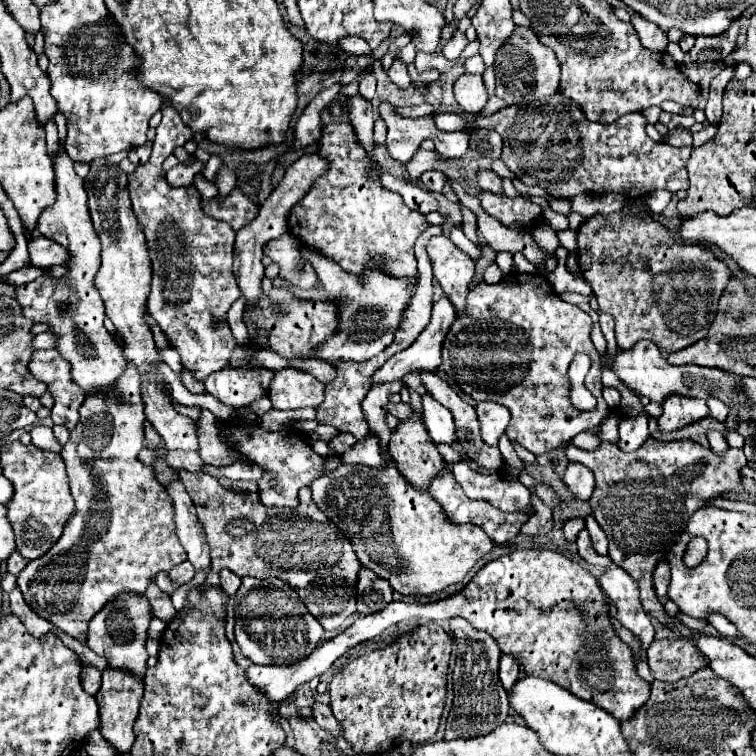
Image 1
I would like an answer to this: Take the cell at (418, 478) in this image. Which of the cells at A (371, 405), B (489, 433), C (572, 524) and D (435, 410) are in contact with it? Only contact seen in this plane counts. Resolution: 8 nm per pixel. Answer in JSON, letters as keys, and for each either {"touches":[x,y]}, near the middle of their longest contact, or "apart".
{"A":{"touches":[389,441]},"B":"apart","C":"apart","D":{"touches":[427,430]}}

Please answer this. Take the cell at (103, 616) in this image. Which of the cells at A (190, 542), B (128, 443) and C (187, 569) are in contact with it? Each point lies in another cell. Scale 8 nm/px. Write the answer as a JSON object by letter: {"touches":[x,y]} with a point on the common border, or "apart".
{"A":"apart","B":{"touches":[106,606]},"C":"apart"}

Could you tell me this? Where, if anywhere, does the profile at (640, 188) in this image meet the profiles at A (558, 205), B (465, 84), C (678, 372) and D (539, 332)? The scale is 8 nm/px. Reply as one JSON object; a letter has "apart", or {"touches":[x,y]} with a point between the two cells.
{"A":{"touches":[557,197]},"B":{"touches":[468,114]},"C":"apart","D":"apart"}

